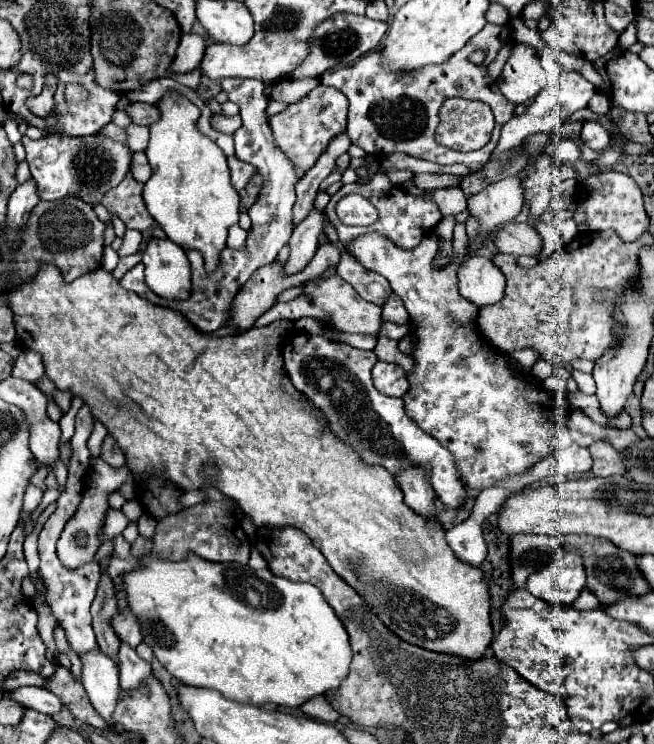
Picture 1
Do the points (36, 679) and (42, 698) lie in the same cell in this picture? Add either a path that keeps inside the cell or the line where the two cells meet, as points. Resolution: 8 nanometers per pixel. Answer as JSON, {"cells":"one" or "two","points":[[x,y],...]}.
{"cells":"two","points":[[4,691],[11,691],[25,686],[46,687]]}

